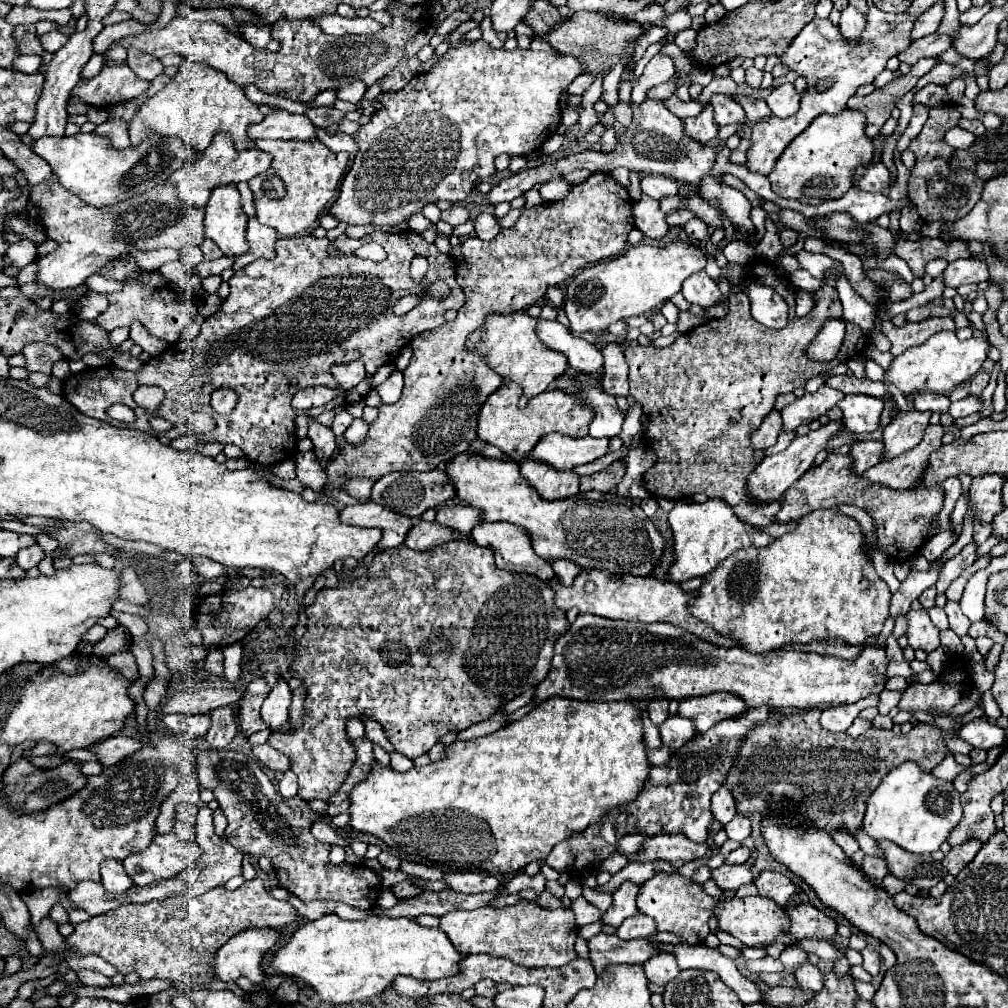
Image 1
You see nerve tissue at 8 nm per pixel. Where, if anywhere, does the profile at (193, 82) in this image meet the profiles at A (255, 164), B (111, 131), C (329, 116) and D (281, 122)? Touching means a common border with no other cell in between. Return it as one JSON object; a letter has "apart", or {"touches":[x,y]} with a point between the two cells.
{"A":{"touches":[231,140]},"B":{"touches":[128,135]},"C":{"touches":[319,106]},"D":{"touches":[289,111]}}

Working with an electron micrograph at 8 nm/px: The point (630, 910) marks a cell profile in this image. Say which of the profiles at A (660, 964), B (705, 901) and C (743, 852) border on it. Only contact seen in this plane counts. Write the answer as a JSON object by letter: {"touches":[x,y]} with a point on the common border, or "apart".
{"A":"apart","B":{"touches":[637,897]},"C":"apart"}

